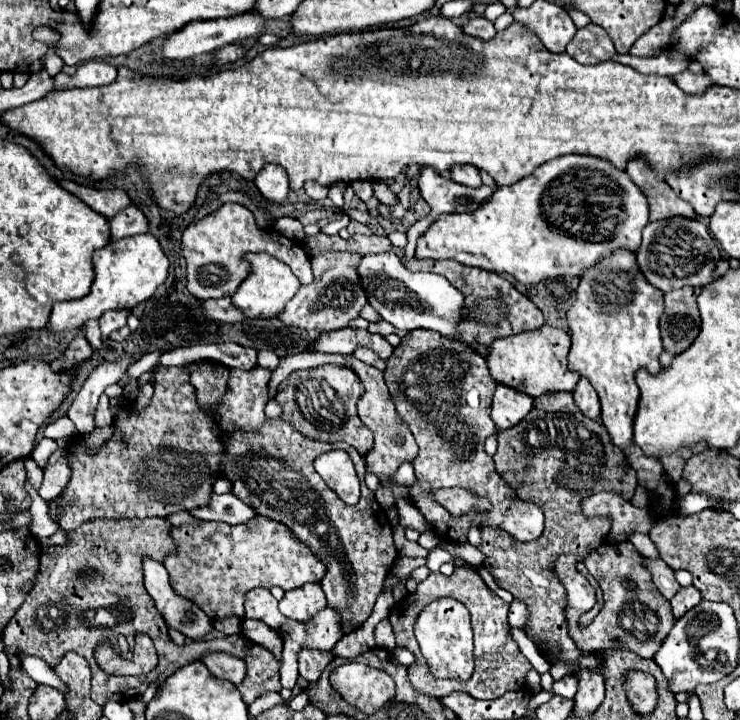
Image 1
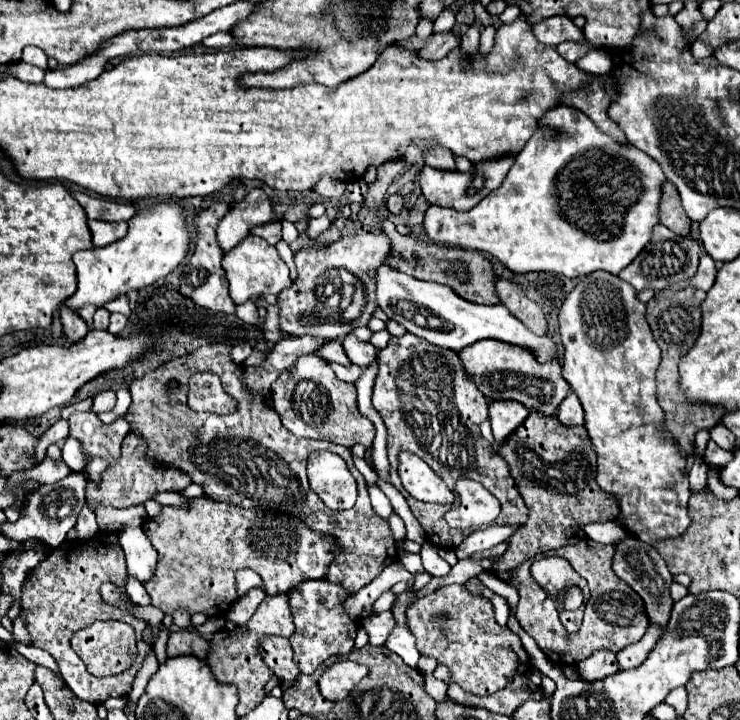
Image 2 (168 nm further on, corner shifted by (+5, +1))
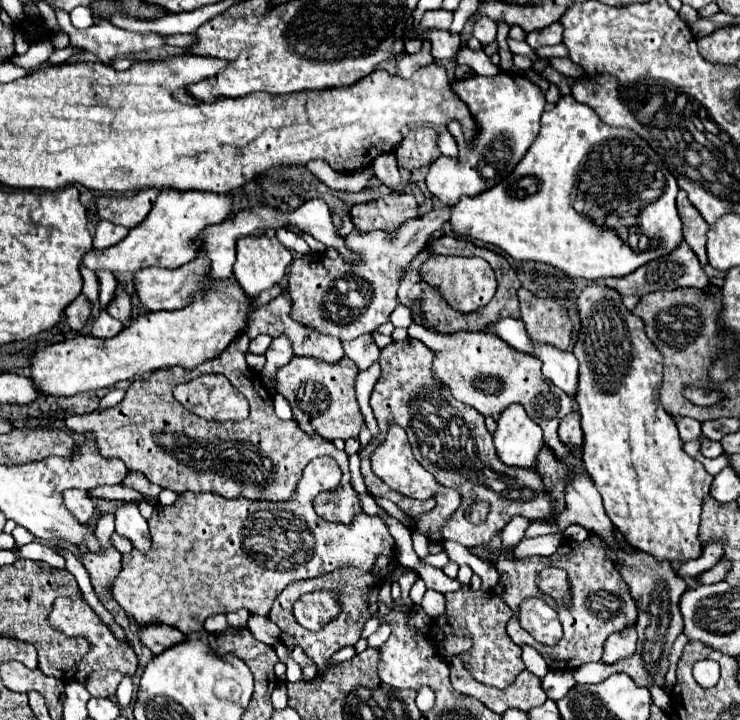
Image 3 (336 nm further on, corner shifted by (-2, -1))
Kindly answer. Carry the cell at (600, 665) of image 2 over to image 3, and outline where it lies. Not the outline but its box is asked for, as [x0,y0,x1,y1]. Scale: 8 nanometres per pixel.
[601,628,637,664]

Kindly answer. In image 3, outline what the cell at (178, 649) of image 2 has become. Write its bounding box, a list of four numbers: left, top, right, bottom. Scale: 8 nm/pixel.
[139,624,185,654]

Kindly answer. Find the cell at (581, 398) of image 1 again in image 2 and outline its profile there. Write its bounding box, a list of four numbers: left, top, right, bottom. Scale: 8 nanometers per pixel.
[556,392,584,426]

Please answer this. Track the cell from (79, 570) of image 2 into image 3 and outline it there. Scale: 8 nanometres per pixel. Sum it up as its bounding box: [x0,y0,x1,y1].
[49,596,139,698]

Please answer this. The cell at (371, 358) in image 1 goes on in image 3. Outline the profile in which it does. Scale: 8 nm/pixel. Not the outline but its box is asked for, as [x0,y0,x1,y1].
[343,334,381,370]

